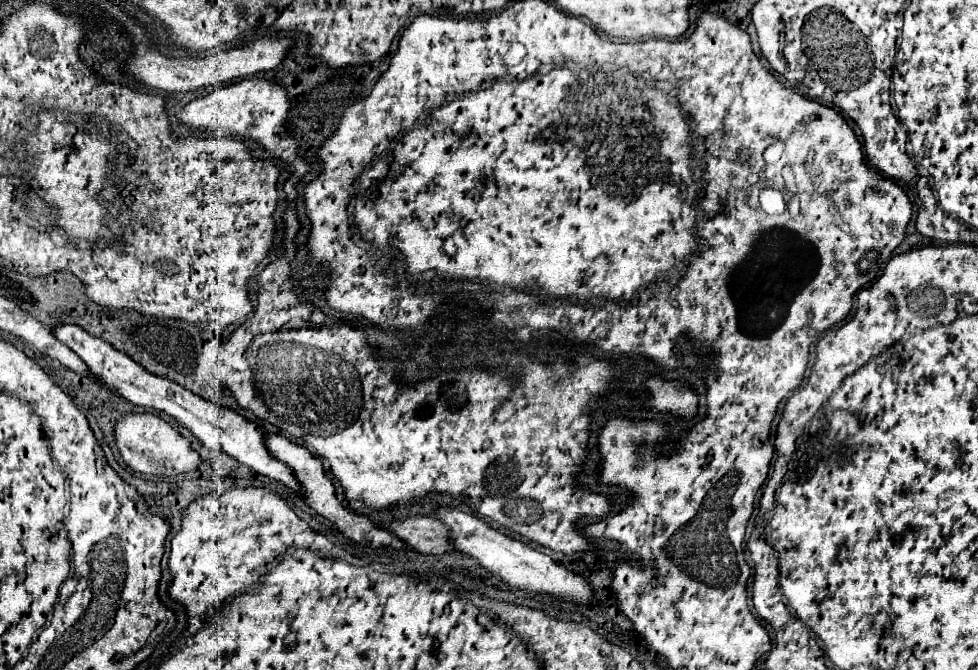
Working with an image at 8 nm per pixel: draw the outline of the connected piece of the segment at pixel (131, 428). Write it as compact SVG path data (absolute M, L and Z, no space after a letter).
M148 412L122 414L114 426L114 438L122 460L134 472L144 472L154 476L176 476L190 472L200 464L200 456L196 450L192 450L190 442L182 438L178 430L174 430L158 414L148 414Z

